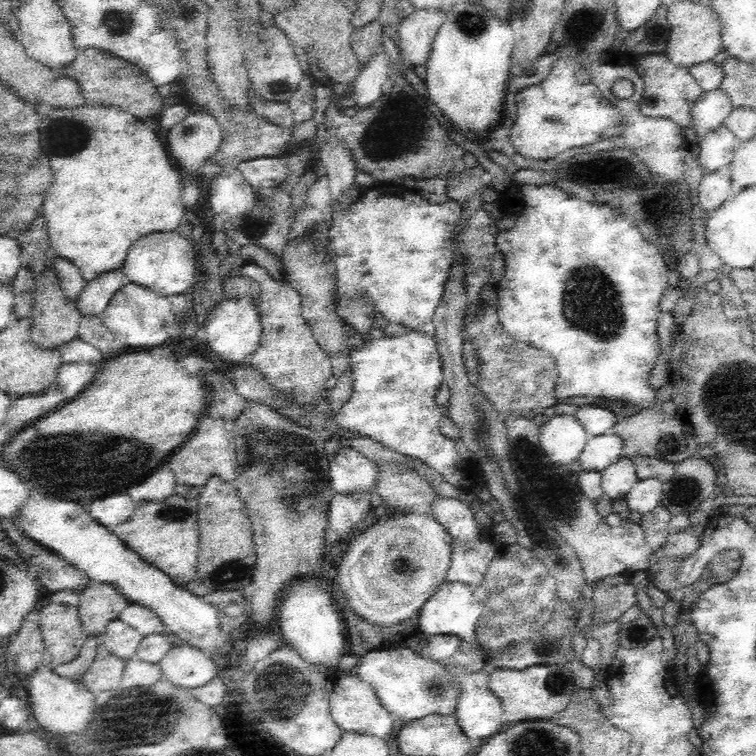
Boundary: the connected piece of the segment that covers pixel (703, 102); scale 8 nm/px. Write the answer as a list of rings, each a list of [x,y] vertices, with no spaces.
[[[719,88],[706,92],[690,109],[691,128],[694,128],[699,139],[702,139],[722,126],[732,112],[733,106],[729,96]]]

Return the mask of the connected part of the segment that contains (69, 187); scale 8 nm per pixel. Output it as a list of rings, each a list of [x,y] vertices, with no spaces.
[[[82,105],[78,108],[56,108],[52,109],[48,116],[44,116],[40,122],[40,140],[42,145],[42,153],[48,157],[54,178],[52,185],[46,190],[44,195],[44,205],[41,211],[41,216],[44,218],[47,227],[47,235],[50,246],[60,258],[70,260],[79,268],[83,279],[87,282],[94,280],[102,273],[119,270],[124,264],[124,254],[129,252],[128,248],[142,236],[150,234],[150,232],[170,232],[176,231],[176,228],[182,224],[182,220],[189,211],[184,207],[181,200],[182,184],[181,170],[176,166],[176,163],[171,158],[169,151],[166,150],[160,142],[160,138],[156,136],[154,130],[150,130],[146,126],[145,120],[138,120],[128,111],[123,111],[118,107],[112,106],[88,106]]]

